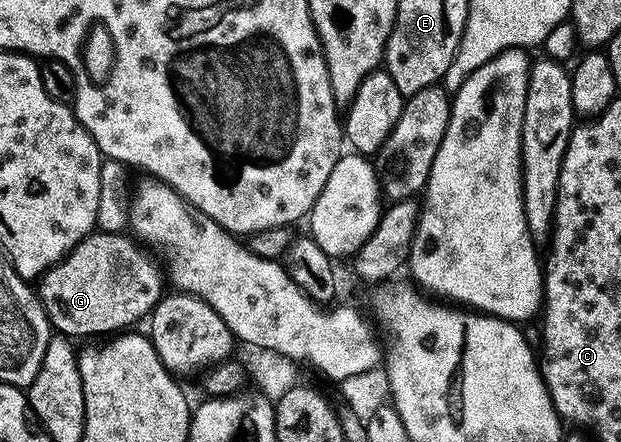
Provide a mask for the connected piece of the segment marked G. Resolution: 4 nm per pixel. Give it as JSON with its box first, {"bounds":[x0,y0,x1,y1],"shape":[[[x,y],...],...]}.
{"bounds":[37,230,165,338],"shape":[[[96,230],[90,236],[86,236],[66,258],[59,260],[51,269],[43,273],[37,284],[37,295],[56,333],[68,338],[76,338],[75,336],[103,338],[108,334],[119,334],[130,329],[142,316],[143,319],[150,317],[157,301],[165,295],[163,288],[165,272],[160,261],[158,259],[155,261],[150,256],[152,253],[138,239],[125,235],[127,234],[122,231]]]}

